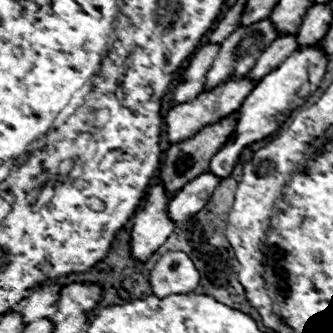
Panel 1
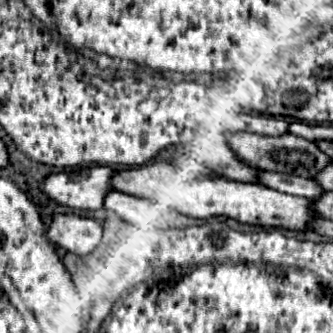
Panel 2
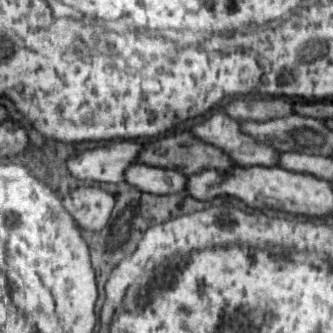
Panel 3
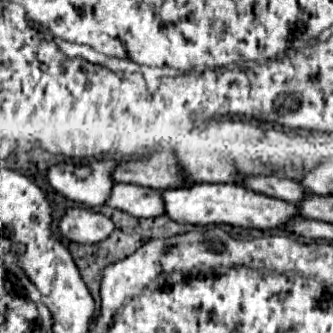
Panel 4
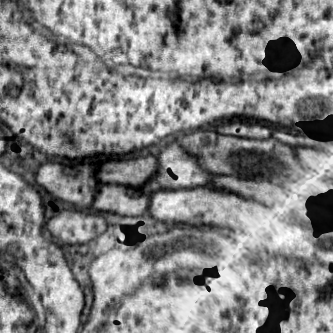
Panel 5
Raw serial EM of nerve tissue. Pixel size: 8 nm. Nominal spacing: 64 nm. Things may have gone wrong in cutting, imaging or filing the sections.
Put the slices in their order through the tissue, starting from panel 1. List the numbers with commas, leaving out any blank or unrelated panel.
1, 3, 2, 4, 5

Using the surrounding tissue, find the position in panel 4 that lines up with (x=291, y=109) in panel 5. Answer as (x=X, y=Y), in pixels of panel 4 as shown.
(x=275, y=103)

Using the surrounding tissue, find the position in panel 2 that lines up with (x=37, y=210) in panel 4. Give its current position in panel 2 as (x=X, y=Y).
(x=23, y=216)

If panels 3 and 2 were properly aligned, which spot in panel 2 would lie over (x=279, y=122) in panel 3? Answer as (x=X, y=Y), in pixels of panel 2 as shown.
(x=281, y=145)

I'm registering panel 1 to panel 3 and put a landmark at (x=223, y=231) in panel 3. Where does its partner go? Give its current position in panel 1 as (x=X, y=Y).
(x=266, y=177)

